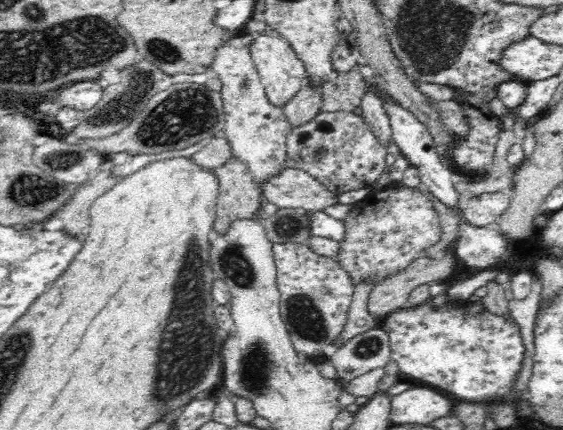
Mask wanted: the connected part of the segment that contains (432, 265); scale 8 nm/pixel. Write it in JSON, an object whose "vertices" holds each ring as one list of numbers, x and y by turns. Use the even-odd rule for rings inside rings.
{"vertices":[[441,254,438,257,431,258,425,255,424,258,417,258,401,269,399,273,387,277,383,282,375,283,371,294,369,295,368,311,374,317,391,314,393,311,407,307,409,295,421,285,447,282,457,272,457,256,454,254]]}

